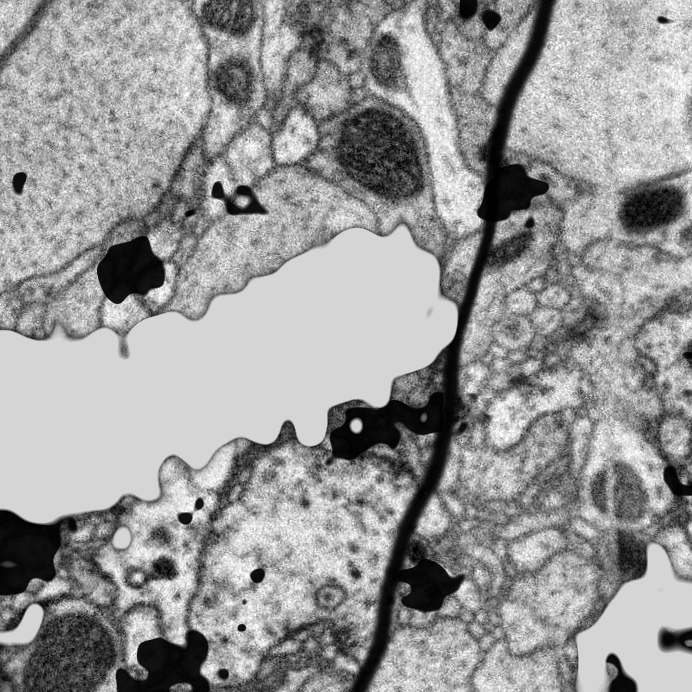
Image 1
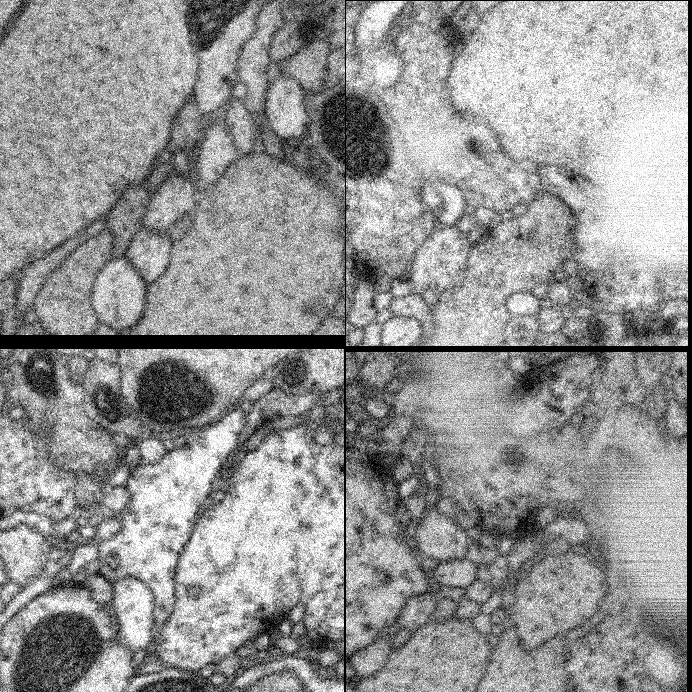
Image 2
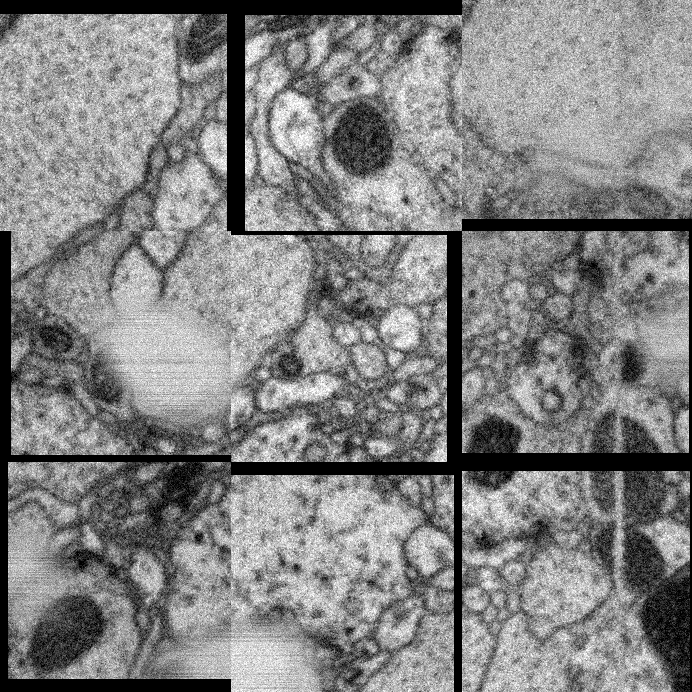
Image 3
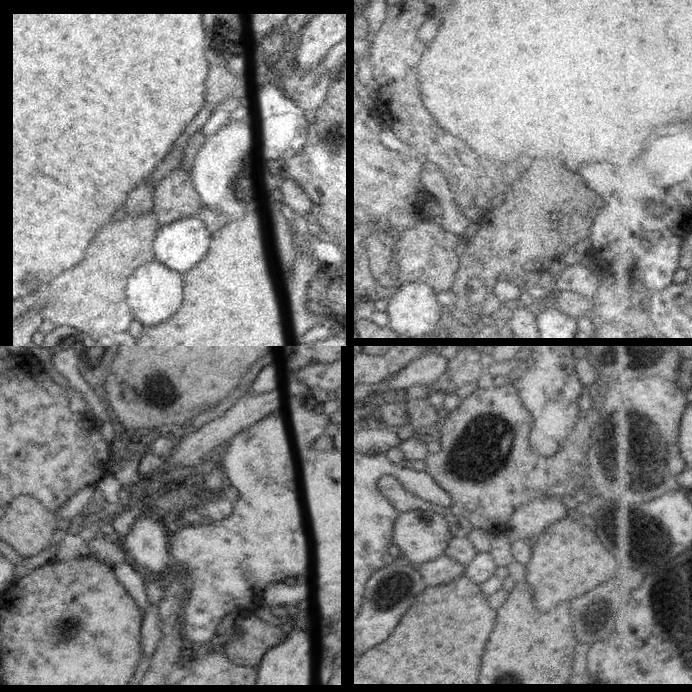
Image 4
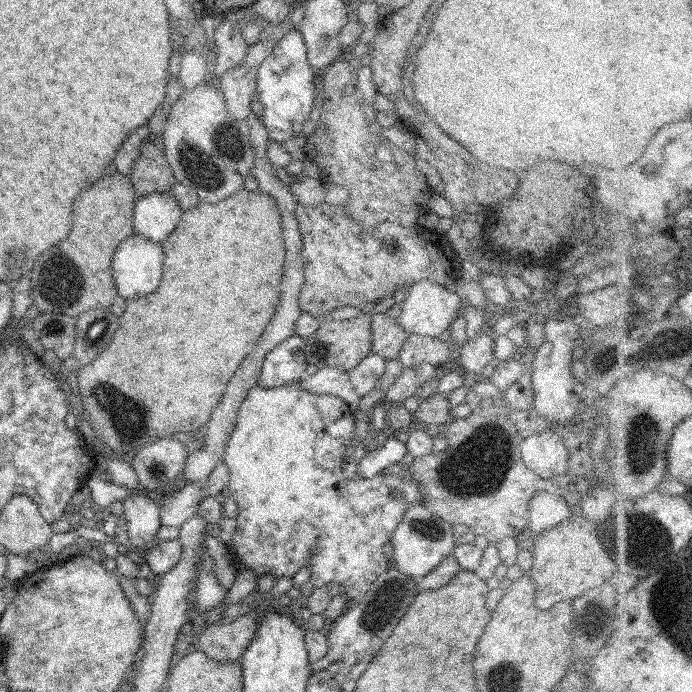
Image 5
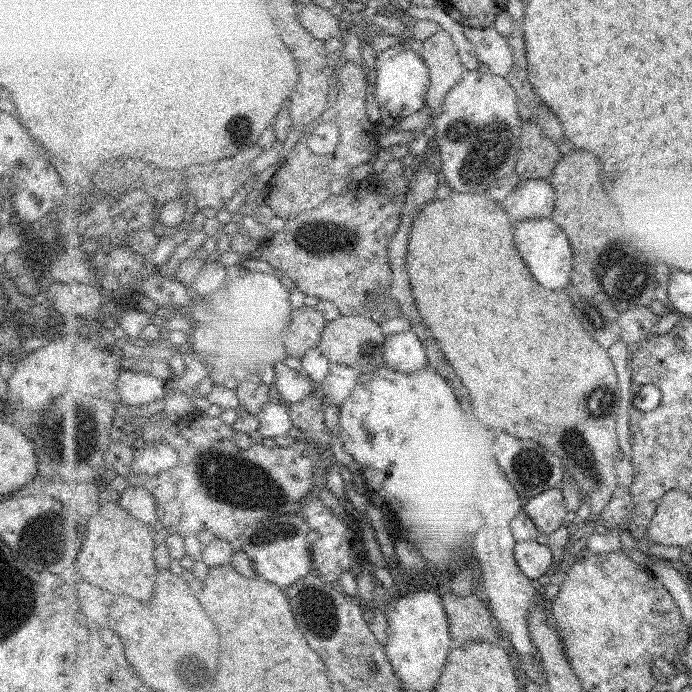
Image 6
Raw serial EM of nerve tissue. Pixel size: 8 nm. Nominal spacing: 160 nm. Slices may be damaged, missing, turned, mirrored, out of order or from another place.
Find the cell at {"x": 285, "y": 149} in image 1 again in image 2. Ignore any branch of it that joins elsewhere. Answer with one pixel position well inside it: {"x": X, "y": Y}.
{"x": 287, "y": 116}

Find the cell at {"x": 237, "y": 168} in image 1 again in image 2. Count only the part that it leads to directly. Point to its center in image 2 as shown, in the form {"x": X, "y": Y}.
{"x": 243, "y": 126}

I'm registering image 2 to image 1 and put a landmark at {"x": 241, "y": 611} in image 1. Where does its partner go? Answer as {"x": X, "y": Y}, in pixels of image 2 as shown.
{"x": 225, "y": 610}

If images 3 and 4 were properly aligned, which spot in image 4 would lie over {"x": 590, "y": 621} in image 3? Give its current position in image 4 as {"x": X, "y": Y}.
{"x": 595, "y": 604}

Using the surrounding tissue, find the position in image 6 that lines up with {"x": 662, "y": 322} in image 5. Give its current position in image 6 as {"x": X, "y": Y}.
{"x": 29, "y": 322}

